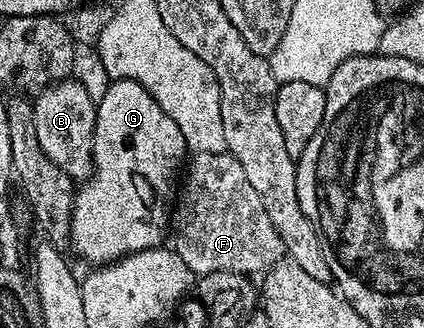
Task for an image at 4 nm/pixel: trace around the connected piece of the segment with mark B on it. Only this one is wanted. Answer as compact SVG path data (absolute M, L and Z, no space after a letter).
M76 78L57 80L53 84L48 84L46 88L38 93L39 97L34 97L33 103L33 124L37 126L37 142L41 142L41 150L53 162L55 166L61 166L65 174L76 182L88 180L93 167L93 134L95 133L95 110L97 107L96 97L91 97L91 92Z

